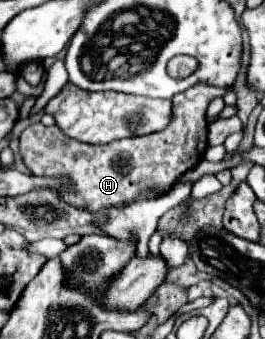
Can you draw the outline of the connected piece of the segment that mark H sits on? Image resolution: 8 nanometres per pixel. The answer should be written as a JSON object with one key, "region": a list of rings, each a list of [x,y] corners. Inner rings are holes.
{"region":[[[196,84],[172,98],[172,124],[148,136],[114,140],[104,146],[92,146],[66,136],[58,126],[30,124],[20,136],[20,154],[34,176],[68,174],[74,182],[74,204],[90,212],[100,212],[110,206],[124,206],[138,198],[142,188],[168,188],[188,168],[194,168],[206,150],[206,108],[214,98],[222,98],[224,88]]]}

